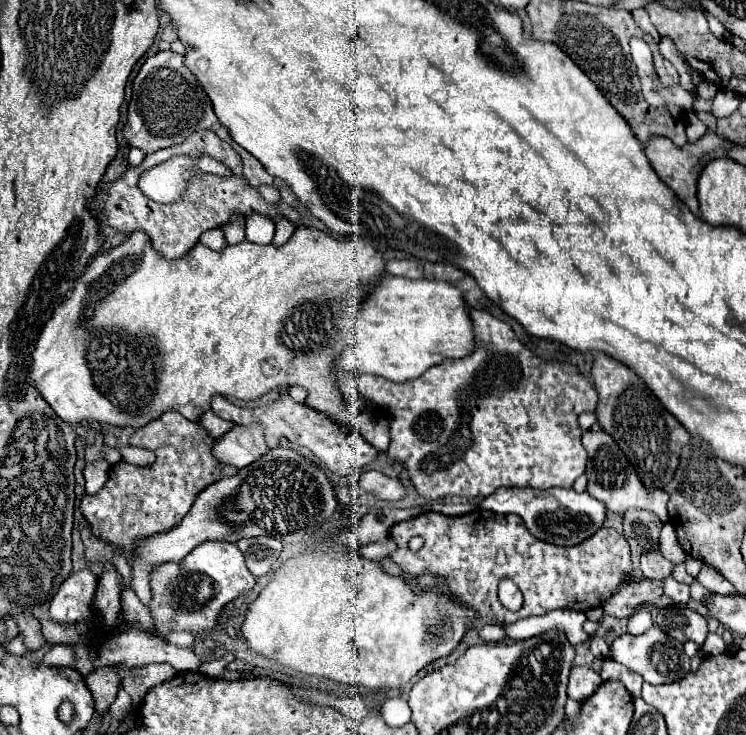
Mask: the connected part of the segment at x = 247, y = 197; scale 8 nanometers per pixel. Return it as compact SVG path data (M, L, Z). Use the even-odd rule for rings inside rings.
M197 131L185 143L181 143L177 147L161 149L157 153L147 155L139 167L129 167L121 175L121 179L105 183L97 191L95 199L89 203L89 211L91 211L91 215L95 215L95 221L99 225L109 227L113 231L119 231L119 233L125 233L125 235L131 235L135 231L143 231L151 239L153 249L165 259L179 259L181 255L187 255L187 251L191 251L197 245L201 233L205 233L207 229L223 227L231 219L245 217L245 215L251 215L251 213L259 213L259 215L263 215L267 219L273 219L273 221L275 219L287 219L295 227L303 225L301 215L297 213L297 209L293 209L291 205L287 205L283 201L267 203L259 195L259 191L253 189L247 183L247 179L243 179L239 155L233 151L233 147L229 143L221 141L213 131ZM173 155L209 155L217 161L223 161L233 171L233 175L227 177L227 179L225 177L211 177L211 175L197 175L189 183L189 189L185 191L181 201L177 201L173 205L159 205L159 203L147 199L137 189L137 177L143 171L165 163Z

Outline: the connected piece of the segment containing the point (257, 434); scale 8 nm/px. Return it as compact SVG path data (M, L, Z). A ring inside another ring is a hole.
M235 425L213 445L213 457L219 463L233 465L237 469L251 465L265 451L267 451L267 443L263 439L263 431L259 425L253 425L253 427Z

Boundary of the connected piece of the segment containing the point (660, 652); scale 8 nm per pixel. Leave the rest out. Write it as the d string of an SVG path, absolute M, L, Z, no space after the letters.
M651 627L643 635L623 633L611 645L611 659L617 663L623 663L631 671L639 673L649 685L675 683L675 681L683 679L683 675L689 673L689 657L683 653L683 643L677 639L671 639L659 627Z

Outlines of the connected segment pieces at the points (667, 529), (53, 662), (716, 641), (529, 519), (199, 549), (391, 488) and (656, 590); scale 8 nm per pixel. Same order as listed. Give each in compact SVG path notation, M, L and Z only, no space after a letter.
M665 523L663 525L663 531L661 531L661 539L659 539L659 551L671 559L675 565L685 561L685 551L679 549L679 543L675 539L675 529L671 527L671 523Z
M53 645L43 657L43 665L75 669L77 667L77 655L75 655L71 645Z
M709 633L707 641L701 645L703 655L719 655L725 651L727 651L727 645L723 643L723 637L719 637L717 633Z
M497 489L493 495L485 497L479 505L485 511L493 513L515 513L523 519L525 527L541 541L553 543L553 545L577 545L585 539L589 539L597 529L601 529L601 523L607 515L601 501L593 499L589 493L577 493L573 489Z
M205 541L197 545L179 563L163 563L151 573L151 615L155 619L157 633L167 629L201 633L215 625L219 611L235 597L251 591L255 577L249 573L243 553L235 543Z
M363 471L359 475L359 487L385 501L399 501L405 495L405 489L397 479L391 479L379 471Z
M644 579L638 583L625 583L615 591L613 597L603 603L604 614L615 619L629 619L641 603L653 602L661 597L661 580Z

